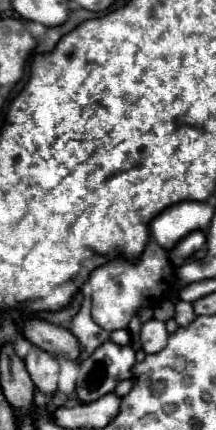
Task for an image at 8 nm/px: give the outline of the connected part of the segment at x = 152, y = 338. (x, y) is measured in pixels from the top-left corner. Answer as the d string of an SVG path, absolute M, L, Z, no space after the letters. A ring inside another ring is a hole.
M160 320L146 322L142 326L140 340L142 340L142 350L146 354L156 354L158 350L162 350L166 346L166 340L168 340L168 332L166 332L164 322L160 322Z

